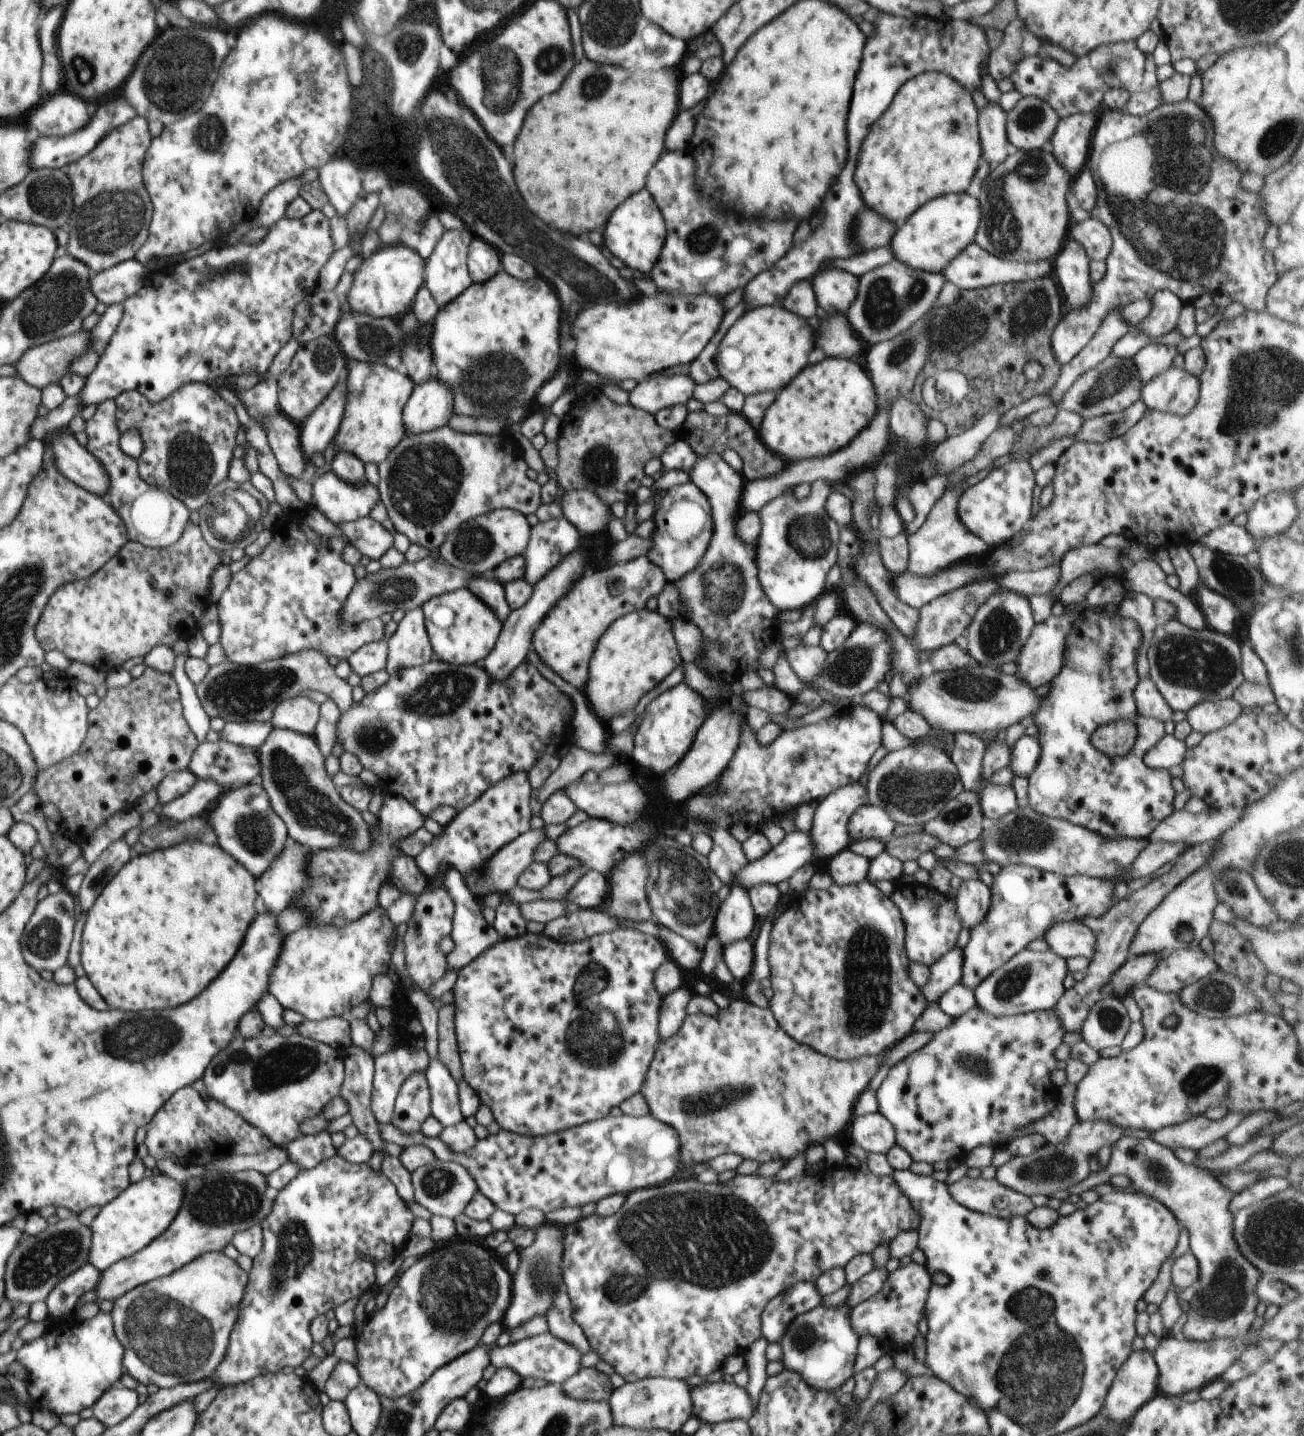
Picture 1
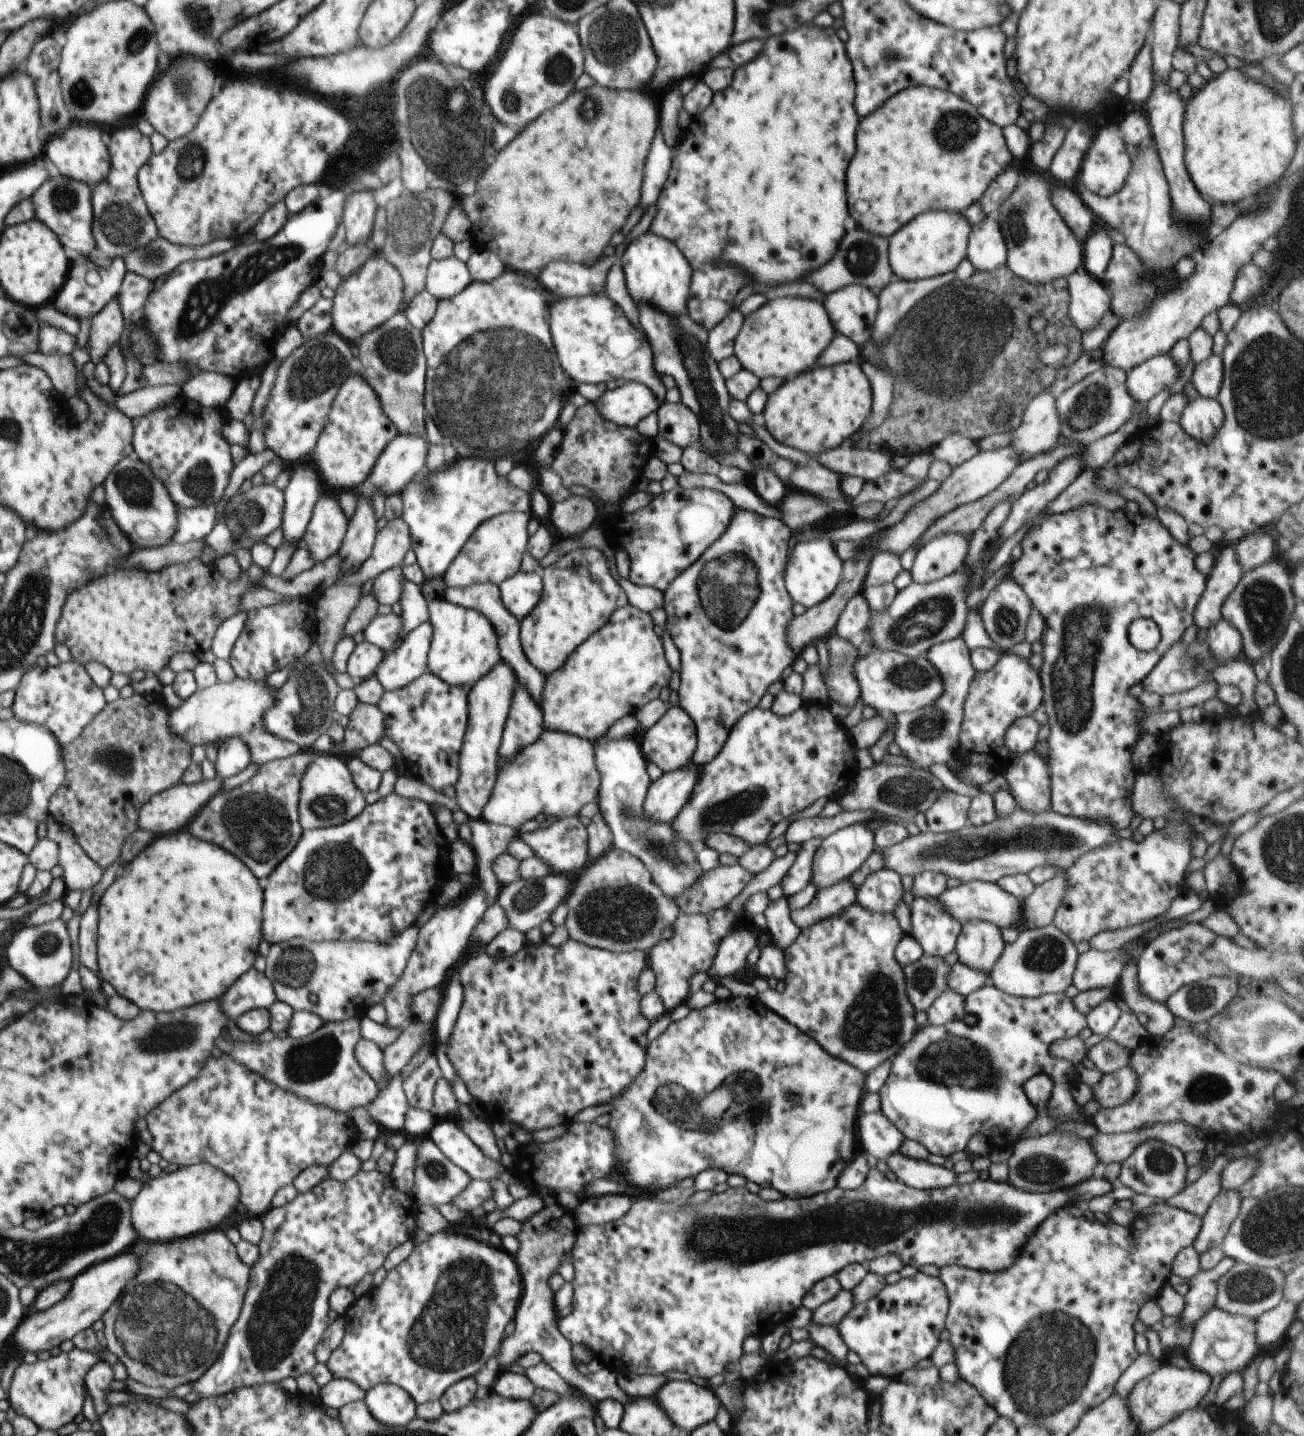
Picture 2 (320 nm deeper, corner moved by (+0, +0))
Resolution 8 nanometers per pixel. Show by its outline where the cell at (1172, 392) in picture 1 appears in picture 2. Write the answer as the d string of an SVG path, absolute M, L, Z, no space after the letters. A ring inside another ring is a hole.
M1198 396L1187 402L1179 420L1184 432L1197 441L1208 443L1224 424L1222 405L1216 400Z

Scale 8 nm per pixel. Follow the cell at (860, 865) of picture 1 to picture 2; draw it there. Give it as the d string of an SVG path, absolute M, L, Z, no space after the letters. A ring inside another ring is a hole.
M844 879L835 885L818 889L807 907L791 911L791 919L803 930L821 920L840 914L854 903L856 888L850 879Z

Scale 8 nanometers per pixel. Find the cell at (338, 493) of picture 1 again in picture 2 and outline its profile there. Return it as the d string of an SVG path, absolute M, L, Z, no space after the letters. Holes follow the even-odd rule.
M327 494L317 500L303 536L303 544L316 564L339 551L348 523L348 517L332 496Z

